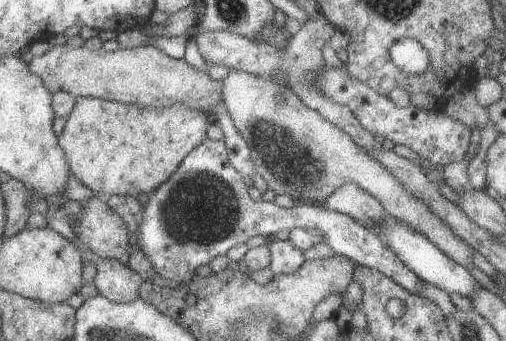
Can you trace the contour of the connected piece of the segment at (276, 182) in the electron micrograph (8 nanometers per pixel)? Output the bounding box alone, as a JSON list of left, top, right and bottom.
[222,70,477,268]

